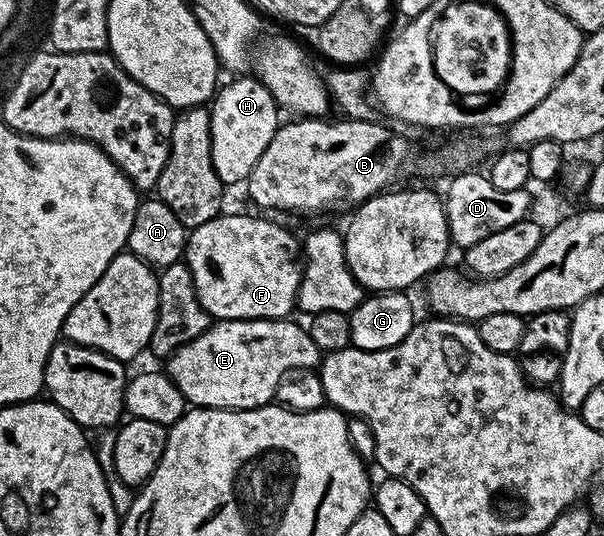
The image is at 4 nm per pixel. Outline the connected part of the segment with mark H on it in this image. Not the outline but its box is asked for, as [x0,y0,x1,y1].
[209,75,281,186]

